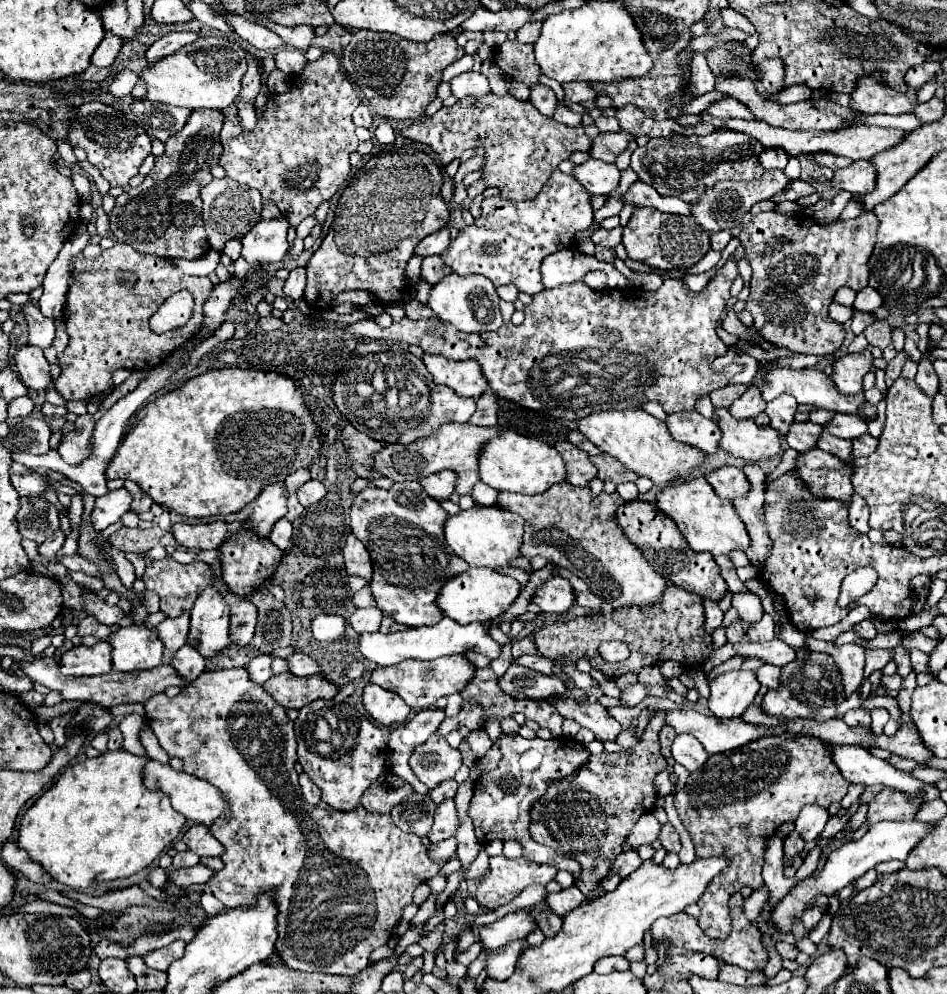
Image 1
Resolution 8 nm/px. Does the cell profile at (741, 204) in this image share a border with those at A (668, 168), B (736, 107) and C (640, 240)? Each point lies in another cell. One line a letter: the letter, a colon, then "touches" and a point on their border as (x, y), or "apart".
A: touches (727, 179)
B: apart
C: touches (700, 224)

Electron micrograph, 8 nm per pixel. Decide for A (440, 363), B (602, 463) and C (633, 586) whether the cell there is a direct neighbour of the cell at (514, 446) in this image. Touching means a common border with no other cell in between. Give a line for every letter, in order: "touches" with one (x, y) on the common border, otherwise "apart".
A: apart
B: apart
C: touches (532, 494)

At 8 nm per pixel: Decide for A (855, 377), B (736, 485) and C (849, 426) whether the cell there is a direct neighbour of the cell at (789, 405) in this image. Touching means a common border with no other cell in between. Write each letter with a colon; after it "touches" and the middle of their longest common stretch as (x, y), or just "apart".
A: apart
B: apart
C: apart

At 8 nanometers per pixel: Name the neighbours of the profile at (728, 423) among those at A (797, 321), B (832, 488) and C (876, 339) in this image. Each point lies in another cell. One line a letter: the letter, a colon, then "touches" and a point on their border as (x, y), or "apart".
A: apart
B: apart
C: apart

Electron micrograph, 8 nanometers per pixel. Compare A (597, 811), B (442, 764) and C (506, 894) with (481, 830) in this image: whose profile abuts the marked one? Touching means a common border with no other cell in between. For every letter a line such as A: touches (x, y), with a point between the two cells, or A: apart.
A: touches (547, 845)
B: apart
C: touches (540, 863)

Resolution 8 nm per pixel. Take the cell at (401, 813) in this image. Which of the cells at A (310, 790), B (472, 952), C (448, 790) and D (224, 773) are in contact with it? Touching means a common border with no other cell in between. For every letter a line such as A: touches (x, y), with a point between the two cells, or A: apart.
A: apart
B: apart
C: touches (431, 799)
D: touches (402, 829)

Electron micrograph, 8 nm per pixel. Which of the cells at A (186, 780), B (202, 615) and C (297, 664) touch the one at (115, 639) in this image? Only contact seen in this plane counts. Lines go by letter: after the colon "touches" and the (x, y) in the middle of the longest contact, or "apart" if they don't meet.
A: apart
B: apart
C: apart

